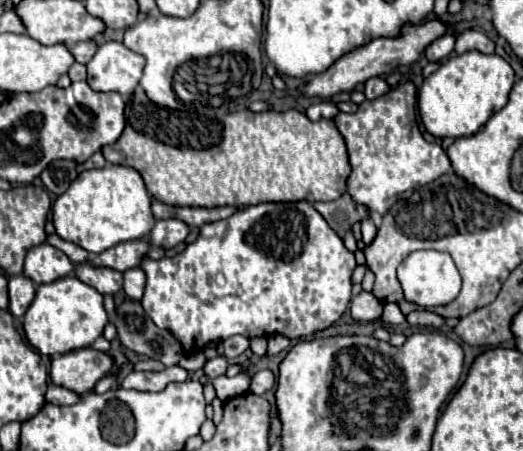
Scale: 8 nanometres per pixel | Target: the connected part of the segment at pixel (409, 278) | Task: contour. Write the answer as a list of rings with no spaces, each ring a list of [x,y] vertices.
[[[413,251],[403,259],[403,263],[397,269],[397,279],[403,287],[403,297],[409,303],[415,303],[419,307],[437,307],[437,305],[447,305],[451,299],[459,295],[461,289],[461,275],[451,259],[451,255],[441,253],[441,251]]]

